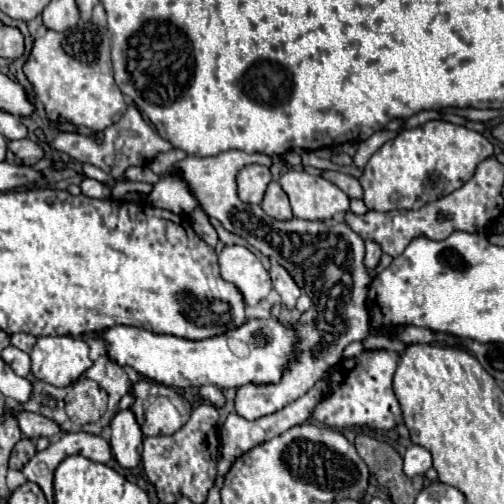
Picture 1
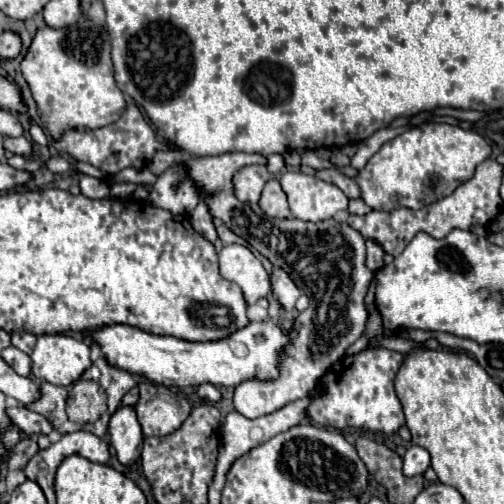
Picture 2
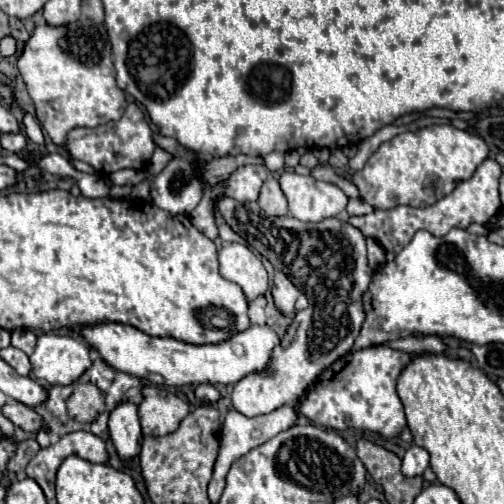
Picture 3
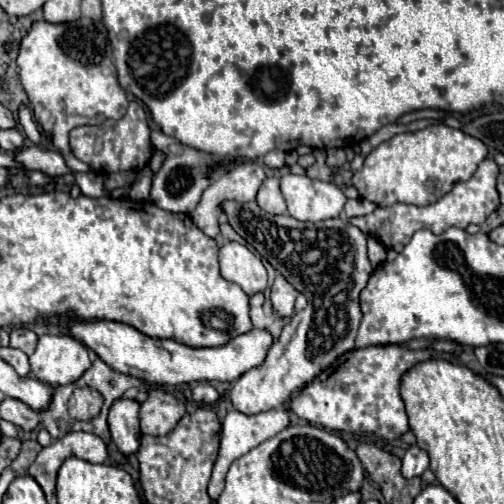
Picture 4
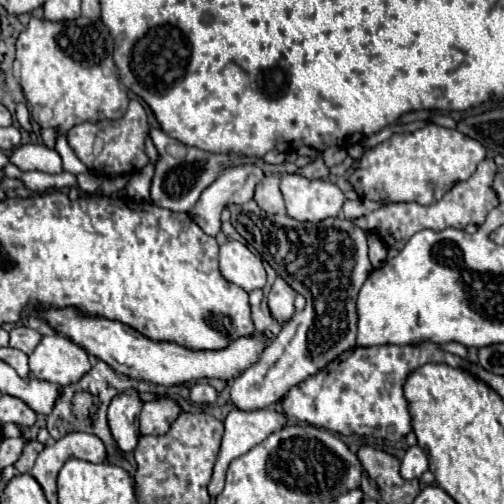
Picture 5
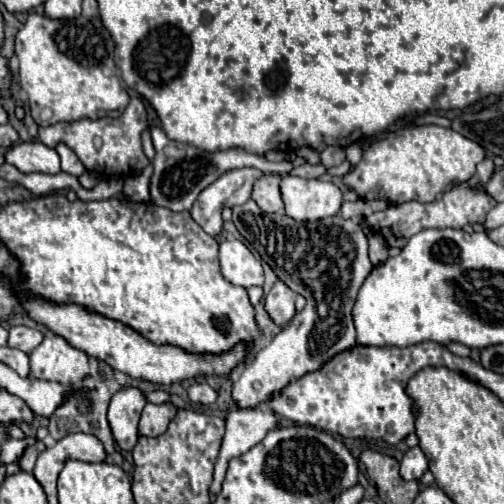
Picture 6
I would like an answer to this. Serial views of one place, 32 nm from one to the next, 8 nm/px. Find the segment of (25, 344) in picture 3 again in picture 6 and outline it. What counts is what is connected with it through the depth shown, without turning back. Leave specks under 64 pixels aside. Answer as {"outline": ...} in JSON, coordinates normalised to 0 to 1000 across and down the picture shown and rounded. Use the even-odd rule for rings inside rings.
{"outline":[[[24,647],[20,651],[20,671],[16,671],[16,687],[20,690],[36,690],[52,702],[60,702],[79,679],[83,679],[83,659],[71,651],[52,651],[52,647]]]}

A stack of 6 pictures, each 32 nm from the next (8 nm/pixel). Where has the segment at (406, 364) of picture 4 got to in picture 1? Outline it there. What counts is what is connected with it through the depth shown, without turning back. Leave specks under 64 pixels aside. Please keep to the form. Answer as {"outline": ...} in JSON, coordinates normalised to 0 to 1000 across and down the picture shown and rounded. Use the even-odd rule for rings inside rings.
{"outline":[[[722,694],[706,710],[675,714],[655,738],[655,778],[627,802],[619,829],[643,845],[730,845],[734,853],[782,853],[798,841],[798,813],[778,774],[778,746],[794,714],[790,698],[770,694]]]}

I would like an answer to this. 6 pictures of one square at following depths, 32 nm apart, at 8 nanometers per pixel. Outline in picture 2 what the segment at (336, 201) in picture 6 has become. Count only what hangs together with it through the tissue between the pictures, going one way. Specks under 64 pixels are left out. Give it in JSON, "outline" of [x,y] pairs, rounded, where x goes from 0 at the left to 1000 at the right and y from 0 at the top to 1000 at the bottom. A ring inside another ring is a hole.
{"outline":[[[571,337],[556,349],[556,369],[571,389],[579,429],[607,440],[647,437],[690,413],[687,385],[663,365],[627,357],[627,349]]]}

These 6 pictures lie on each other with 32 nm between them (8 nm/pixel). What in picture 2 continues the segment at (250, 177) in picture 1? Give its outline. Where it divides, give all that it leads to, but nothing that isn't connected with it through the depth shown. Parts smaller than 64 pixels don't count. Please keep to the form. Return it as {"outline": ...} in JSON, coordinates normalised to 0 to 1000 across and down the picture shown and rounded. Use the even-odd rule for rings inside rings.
{"outline":[[[484,329],[484,333],[476,333],[460,353],[464,389],[476,401],[512,401],[516,381],[520,381],[524,365],[532,361],[532,353],[536,353],[536,341],[528,329]]]}

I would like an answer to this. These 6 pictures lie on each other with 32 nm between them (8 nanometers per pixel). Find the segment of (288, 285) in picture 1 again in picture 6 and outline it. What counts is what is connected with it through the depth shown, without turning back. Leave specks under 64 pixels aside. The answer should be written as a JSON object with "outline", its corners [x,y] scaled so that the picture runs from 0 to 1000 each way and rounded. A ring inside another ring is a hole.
{"outline":[[[548,560],[544,571],[532,579],[528,595],[524,595],[524,611],[532,619],[532,627],[540,631],[540,639],[548,647],[567,647],[583,623],[587,623],[587,611],[583,611],[583,599],[587,599],[587,579],[579,579],[563,560]]]}

